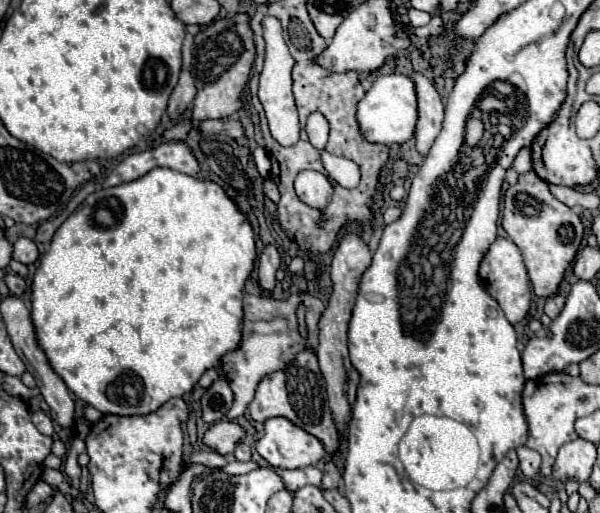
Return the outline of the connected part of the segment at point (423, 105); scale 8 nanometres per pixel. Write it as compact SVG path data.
M414 72L410 76L416 86L416 98L418 98L418 124L416 124L416 148L424 156L428 154L432 142L440 134L442 120L444 120L444 104L432 86L432 82L420 74Z

